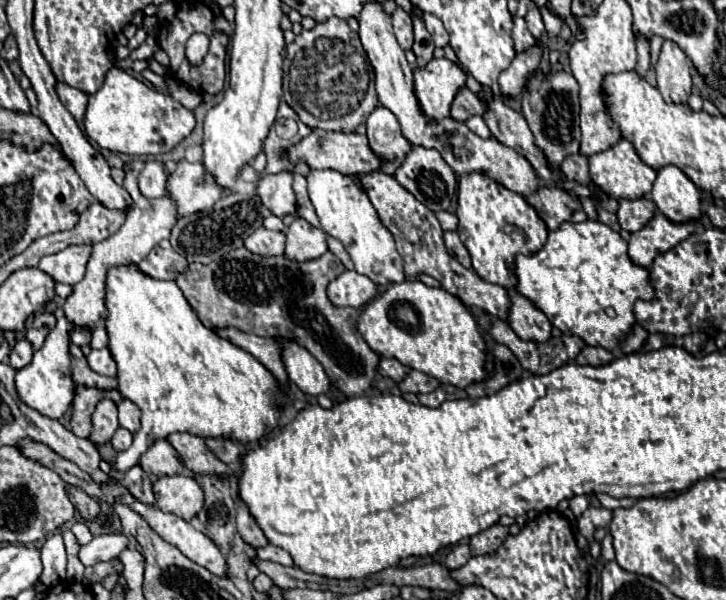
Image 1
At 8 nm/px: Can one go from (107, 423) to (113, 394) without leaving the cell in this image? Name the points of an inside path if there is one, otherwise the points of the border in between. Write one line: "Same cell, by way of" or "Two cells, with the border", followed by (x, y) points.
Two cells, with the border (88, 438), (95, 407), (104, 398), (110, 399), (118, 405)

